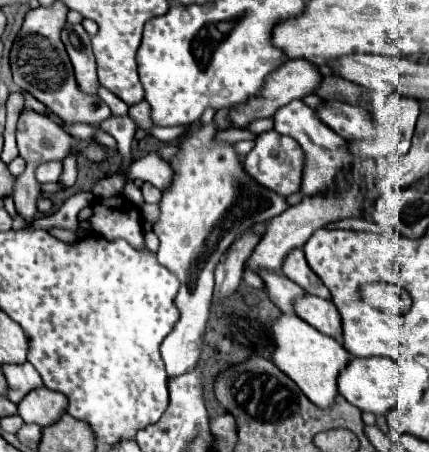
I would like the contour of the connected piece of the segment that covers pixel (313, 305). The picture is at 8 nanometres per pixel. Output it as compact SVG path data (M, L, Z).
M304 295L302 299L296 301L294 311L300 319L316 327L320 333L334 337L336 341L342 341L342 331L340 331L340 313L334 307L332 301L314 297L314 295Z

